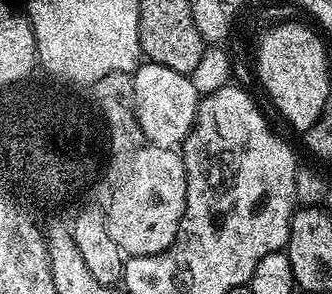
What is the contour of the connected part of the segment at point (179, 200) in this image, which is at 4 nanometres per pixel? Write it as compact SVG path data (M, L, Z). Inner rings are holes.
M144 144L140 148L140 157L128 167L125 178L117 185L109 205L105 209L107 231L111 231L111 239L115 247L119 247L126 258L142 257L162 253L175 239L179 231L179 223L183 219L183 211L187 203L187 175L183 167L183 159L176 148L168 149L158 145Z

